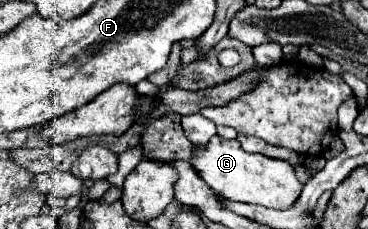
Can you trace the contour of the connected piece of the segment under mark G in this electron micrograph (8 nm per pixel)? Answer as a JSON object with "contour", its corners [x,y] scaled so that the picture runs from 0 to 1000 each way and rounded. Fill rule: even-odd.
{"contour":[[[601,594],[573,603],[568,638],[546,664],[530,664],[530,690],[519,690],[514,707],[584,838],[639,882],[709,891],[742,917],[780,917],[802,891],[823,830],[823,803],[807,786],[802,742],[785,707],[666,664],[644,611],[611,611]]]}

